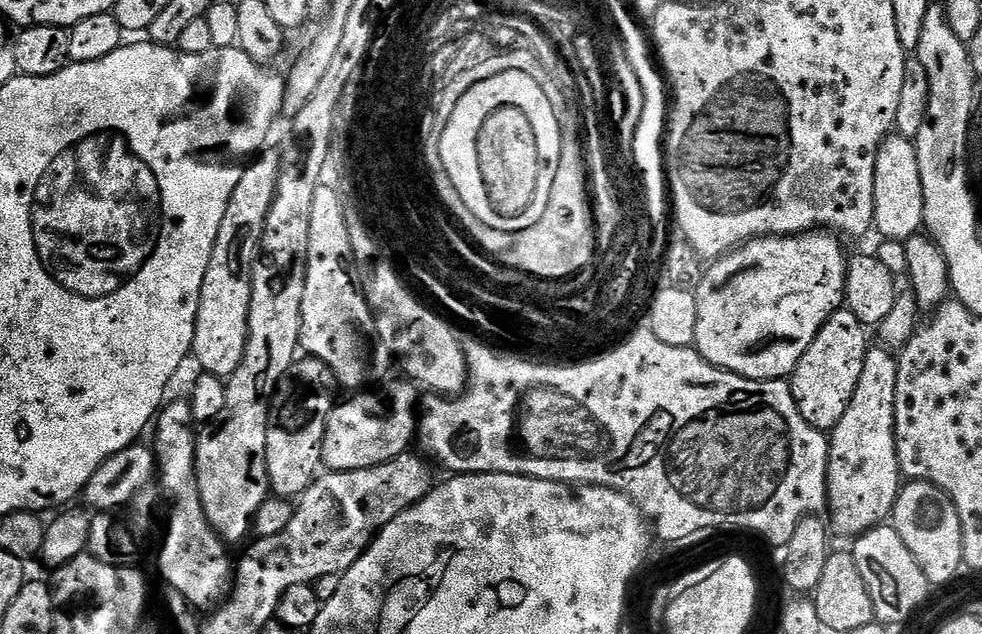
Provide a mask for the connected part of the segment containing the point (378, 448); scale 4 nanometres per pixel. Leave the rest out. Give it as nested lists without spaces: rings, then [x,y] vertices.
[[[389,383],[389,388],[364,390],[352,394],[348,401],[337,403],[328,420],[324,445],[322,446],[322,464],[329,472],[349,472],[366,470],[390,462],[405,455],[418,436],[418,388],[415,383]]]

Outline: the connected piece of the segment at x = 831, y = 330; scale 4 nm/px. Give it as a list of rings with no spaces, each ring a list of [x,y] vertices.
[[[847,310],[835,312],[822,326],[822,330],[810,342],[810,350],[802,354],[798,366],[792,371],[790,383],[794,402],[810,426],[819,432],[828,434],[842,422],[850,398],[854,398],[854,389],[858,378],[862,378],[862,366],[870,347],[869,329],[854,314]]]

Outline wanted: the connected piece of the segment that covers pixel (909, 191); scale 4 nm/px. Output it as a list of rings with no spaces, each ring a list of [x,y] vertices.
[[[899,134],[887,136],[882,142],[882,146],[878,150],[878,162],[874,162],[874,228],[879,235],[886,240],[903,240],[906,241],[910,237],[917,235],[924,228],[924,199],[922,198],[922,173],[918,171],[918,150],[915,143],[909,137]]]

